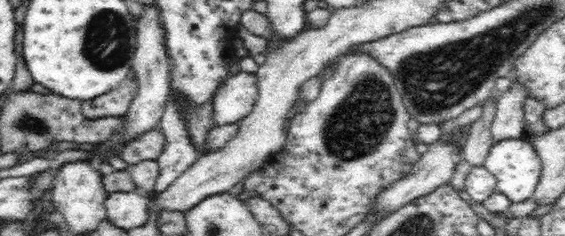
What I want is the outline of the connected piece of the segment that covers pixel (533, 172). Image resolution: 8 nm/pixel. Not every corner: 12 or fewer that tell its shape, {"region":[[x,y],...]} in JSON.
{"region":[[493,143],[483,166],[511,203],[533,197],[541,177],[535,147]]}

